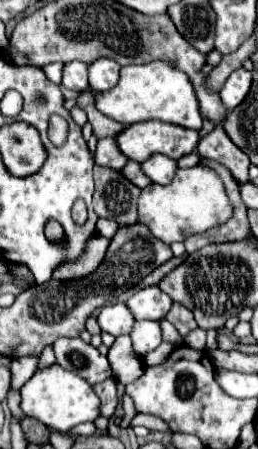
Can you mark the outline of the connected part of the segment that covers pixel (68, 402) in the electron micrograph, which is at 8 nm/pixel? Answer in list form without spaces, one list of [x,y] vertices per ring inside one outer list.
[[[58,363],[38,369],[20,389],[22,401],[20,401],[20,409],[24,415],[34,417],[38,421],[42,421],[46,427],[52,427],[60,433],[70,431],[72,427],[84,423],[84,421],[94,421],[100,413],[98,413],[98,397],[92,389],[90,383],[86,383],[84,379],[80,379],[78,375],[72,375],[70,371],[64,371],[64,367],[60,367]]]

